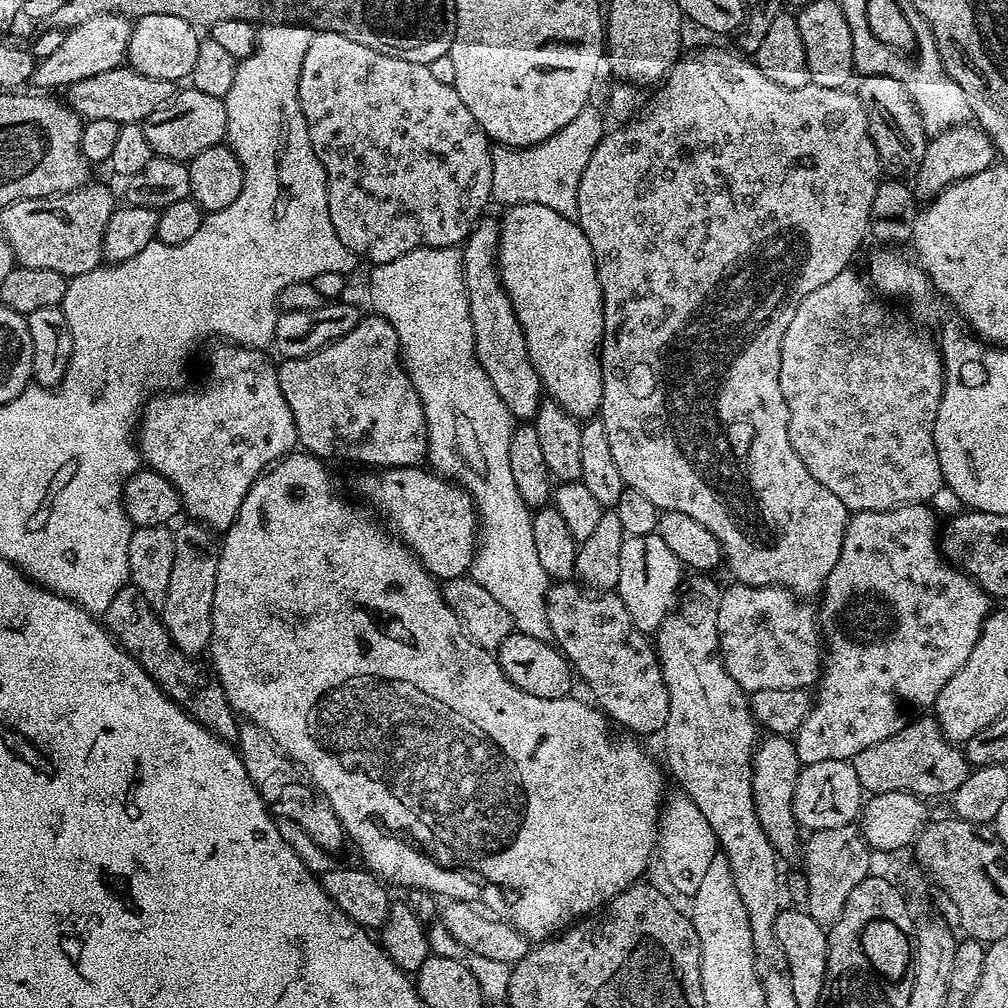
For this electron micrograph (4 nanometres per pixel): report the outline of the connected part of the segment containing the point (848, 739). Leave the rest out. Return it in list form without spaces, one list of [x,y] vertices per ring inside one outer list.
[[[927,503],[903,504],[901,508],[891,508],[885,512],[858,512],[849,519],[846,534],[842,538],[842,554],[838,554],[838,562],[834,570],[830,570],[830,578],[826,578],[822,595],[819,597],[821,600],[820,604],[818,603],[818,623],[827,655],[822,660],[822,671],[818,687],[814,692],[814,703],[810,714],[806,722],[802,722],[794,737],[796,753],[801,765],[823,762],[827,759],[851,761],[852,757],[862,754],[866,746],[874,746],[874,742],[882,742],[882,738],[890,738],[890,734],[898,734],[898,730],[905,728],[909,720],[935,705],[942,686],[946,686],[946,682],[950,682],[950,678],[954,678],[954,674],[962,670],[966,658],[970,658],[970,650],[974,650],[980,631],[983,630],[990,613],[990,606],[988,606],[990,597],[969,576],[964,575],[961,569],[944,559],[938,547],[936,519],[938,519],[937,513]]]

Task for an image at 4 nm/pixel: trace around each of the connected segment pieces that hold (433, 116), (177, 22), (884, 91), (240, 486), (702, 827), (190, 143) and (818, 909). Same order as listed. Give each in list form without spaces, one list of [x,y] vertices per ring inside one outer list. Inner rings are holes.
[[[316,32],[310,42],[310,50],[306,50],[306,59],[302,61],[302,74],[298,78],[298,102],[306,118],[306,130],[310,130],[310,146],[314,146],[314,154],[318,154],[318,162],[322,162],[326,170],[330,222],[334,222],[334,230],[338,238],[342,238],[342,246],[349,248],[361,261],[369,260],[372,266],[394,262],[394,258],[402,258],[402,254],[410,254],[410,250],[463,245],[475,228],[476,221],[485,215],[484,207],[492,200],[493,145],[482,126],[478,126],[474,114],[470,114],[466,102],[458,98],[458,90],[447,79],[439,80],[432,71],[429,65],[387,56],[333,32]]]
[[[146,14],[132,24],[126,64],[138,74],[146,74],[150,78],[187,81],[198,58],[200,41],[197,29],[190,22],[170,14]]]
[[[861,75],[859,80],[854,91],[868,115],[868,129],[878,150],[881,169],[898,180],[915,177],[918,166],[922,166],[922,154],[926,154],[930,136],[925,132],[916,104],[910,98],[910,90],[906,90],[898,78],[889,76]]]
[[[224,346],[228,348],[216,348],[212,352],[212,361],[208,364],[208,381],[197,392],[184,392],[185,390],[172,390],[167,394],[156,394],[149,399],[144,406],[138,425],[138,447],[143,460],[151,471],[162,474],[176,487],[180,495],[180,502],[185,513],[189,512],[193,521],[199,522],[209,529],[226,530],[236,521],[238,510],[242,506],[242,498],[254,486],[258,477],[267,472],[276,461],[280,460],[297,447],[296,427],[294,426],[294,414],[290,414],[290,406],[286,406],[286,398],[282,398],[282,386],[278,386],[277,365],[271,364],[256,346]]]
[[[683,794],[669,799],[663,805],[660,814],[660,826],[658,829],[658,860],[664,863],[664,872],[672,883],[673,893],[681,892],[684,898],[691,898],[702,883],[702,877],[710,862],[718,854],[718,845],[714,830],[710,830],[710,822],[702,818],[702,810],[693,800]],[[676,891],[676,892],[675,892]]]
[[[191,86],[185,88],[185,92],[184,89],[177,91],[172,99],[145,118],[142,127],[155,155],[187,162],[202,154],[202,150],[221,143],[227,137],[228,127],[226,106],[221,97],[202,94],[202,90]]]
[[[855,823],[809,831],[802,844],[803,856],[804,880],[808,883],[806,911],[810,918],[814,918],[814,922],[827,930],[834,922],[838,922],[838,918],[842,918],[842,910],[846,910],[846,898],[850,898],[854,886],[858,886],[858,882],[865,880],[873,871],[874,856]]]

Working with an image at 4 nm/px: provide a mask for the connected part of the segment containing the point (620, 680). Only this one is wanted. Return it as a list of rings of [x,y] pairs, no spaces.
[[[576,582],[553,583],[546,595],[546,616],[550,618],[552,640],[572,665],[575,675],[584,679],[585,686],[592,691],[591,699],[599,705],[609,721],[616,723],[617,720],[622,727],[632,731],[629,733],[640,738],[652,736],[655,732],[656,735],[663,733],[666,718],[670,718],[670,698],[662,678],[660,659],[656,657],[653,641],[646,638],[645,633],[639,632],[630,614],[626,614],[622,598],[615,591],[593,594]]]

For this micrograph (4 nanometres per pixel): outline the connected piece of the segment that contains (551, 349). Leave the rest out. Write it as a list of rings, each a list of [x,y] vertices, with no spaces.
[[[513,204],[507,209],[500,225],[500,251],[496,253],[496,263],[500,269],[500,280],[504,284],[506,294],[514,306],[514,314],[522,326],[522,334],[526,338],[526,350],[530,354],[530,362],[534,362],[534,370],[538,374],[543,391],[553,400],[557,400],[571,416],[592,418],[600,411],[602,402],[602,366],[600,365],[600,339],[604,337],[604,295],[596,273],[596,259],[590,250],[590,242],[576,220],[562,218],[558,210],[550,210],[550,206],[537,204]]]

